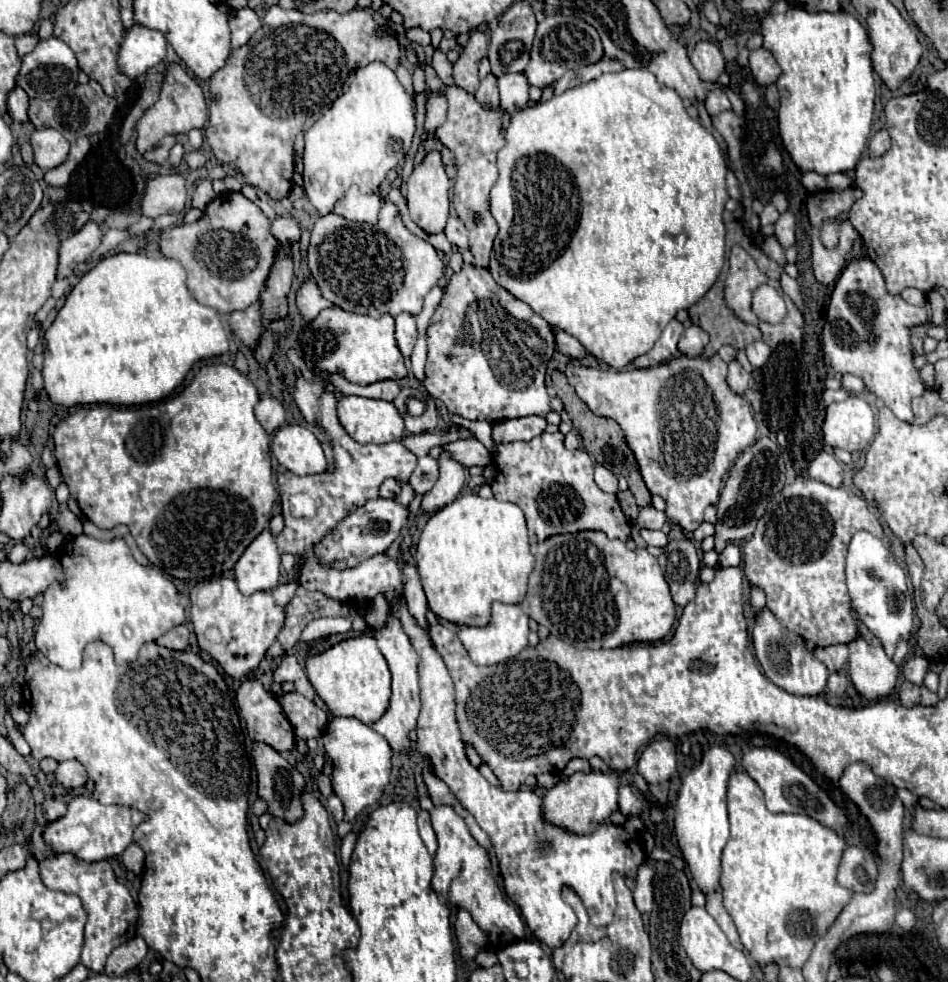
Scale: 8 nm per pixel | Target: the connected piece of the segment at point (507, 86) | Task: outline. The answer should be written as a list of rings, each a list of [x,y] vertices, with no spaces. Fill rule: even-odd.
[[[505,73],[499,77],[499,95],[503,111],[513,113],[529,101],[529,81],[525,73]]]

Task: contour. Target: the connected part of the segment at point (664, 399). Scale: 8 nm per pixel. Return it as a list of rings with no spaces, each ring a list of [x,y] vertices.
[[[681,355],[655,367],[617,371],[613,367],[581,367],[577,361],[569,361],[565,375],[577,391],[579,399],[595,415],[611,417],[621,425],[627,445],[639,463],[647,489],[653,495],[663,497],[663,501],[667,503],[667,517],[673,523],[681,525],[687,533],[695,531],[703,523],[703,511],[709,505],[717,505],[723,477],[729,473],[739,453],[745,447],[753,445],[757,439],[757,423],[753,419],[751,405],[745,401],[745,397],[731,393],[725,381],[727,363],[719,355],[713,355],[709,359],[689,359]]]

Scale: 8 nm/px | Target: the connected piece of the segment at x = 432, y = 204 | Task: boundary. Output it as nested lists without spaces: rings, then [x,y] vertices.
[[[439,151],[427,153],[425,159],[419,165],[415,165],[411,177],[407,179],[407,203],[409,203],[411,219],[425,233],[433,235],[433,233],[441,233],[445,229],[445,223],[449,217],[449,177],[441,163]]]

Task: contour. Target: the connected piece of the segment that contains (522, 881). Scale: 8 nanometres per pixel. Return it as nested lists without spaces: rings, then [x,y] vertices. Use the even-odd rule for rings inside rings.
[[[397,603],[397,617],[403,623],[405,633],[411,637],[421,661],[419,661],[419,683],[421,683],[421,713],[417,721],[417,755],[429,759],[433,773],[447,783],[457,801],[475,817],[481,829],[489,835],[499,871],[503,877],[505,893],[521,909],[521,915],[529,931],[547,947],[555,949],[567,941],[573,931],[577,917],[573,909],[561,899],[561,887],[569,885],[581,897],[587,907],[593,925],[603,927],[611,923],[615,913],[615,891],[611,873],[617,871],[623,877],[637,875],[637,869],[643,865],[645,851],[639,835],[627,833],[623,827],[603,823],[591,835],[573,835],[565,829],[559,829],[547,823],[541,817],[541,797],[531,791],[503,791],[493,787],[467,759],[465,745],[455,721],[455,699],[453,699],[453,681],[451,675],[431,645],[431,639],[407,613],[407,605]]]

